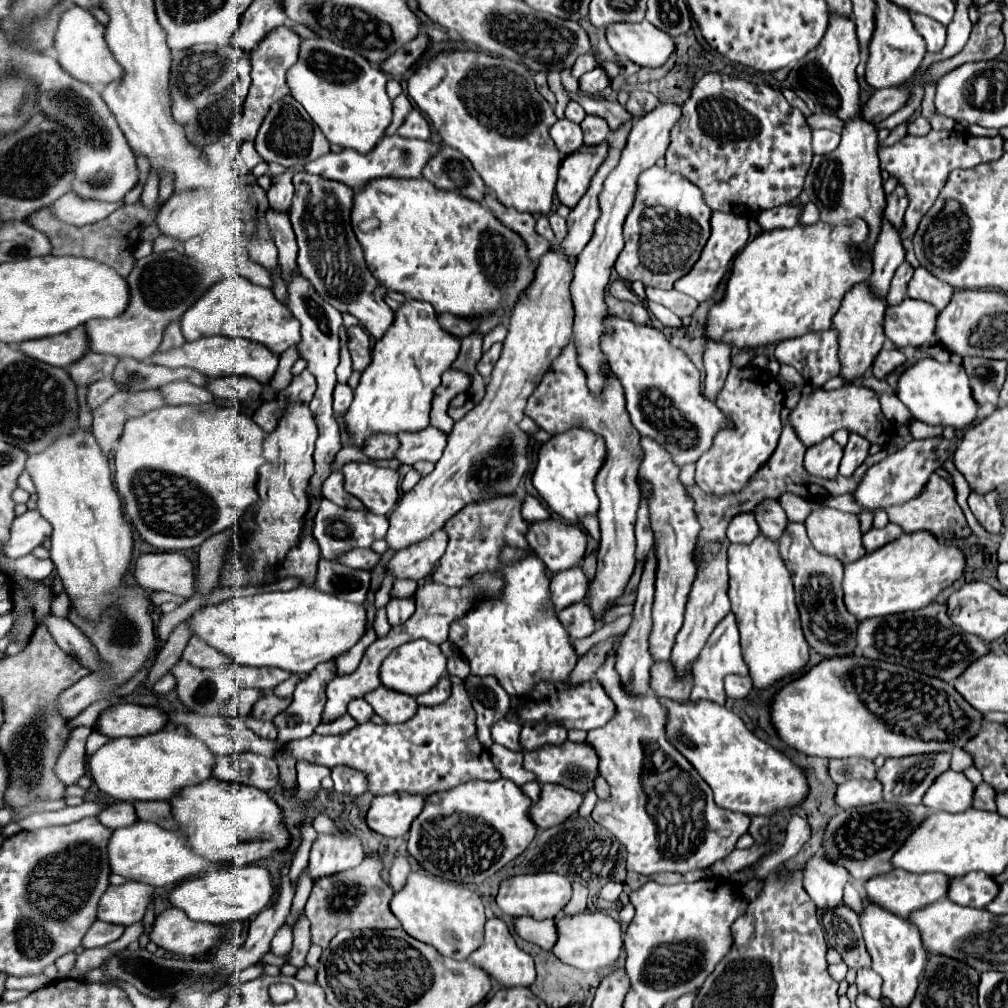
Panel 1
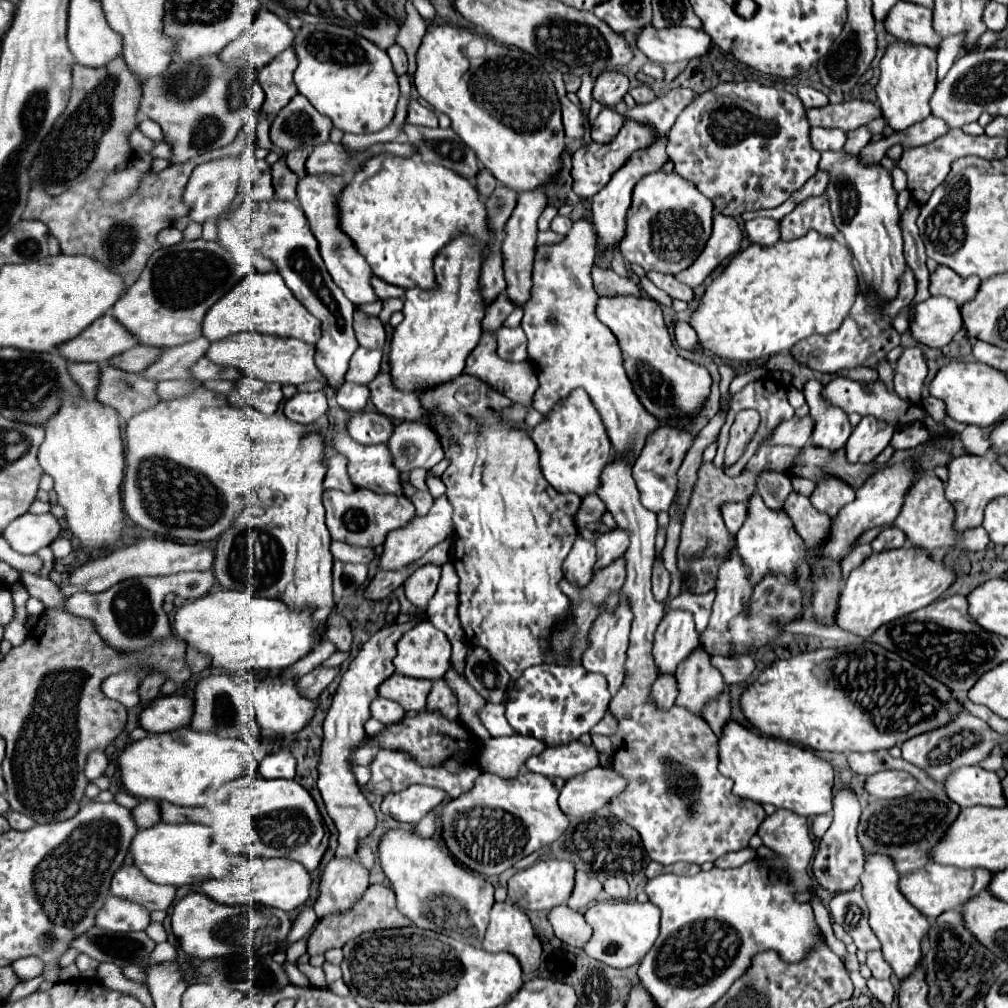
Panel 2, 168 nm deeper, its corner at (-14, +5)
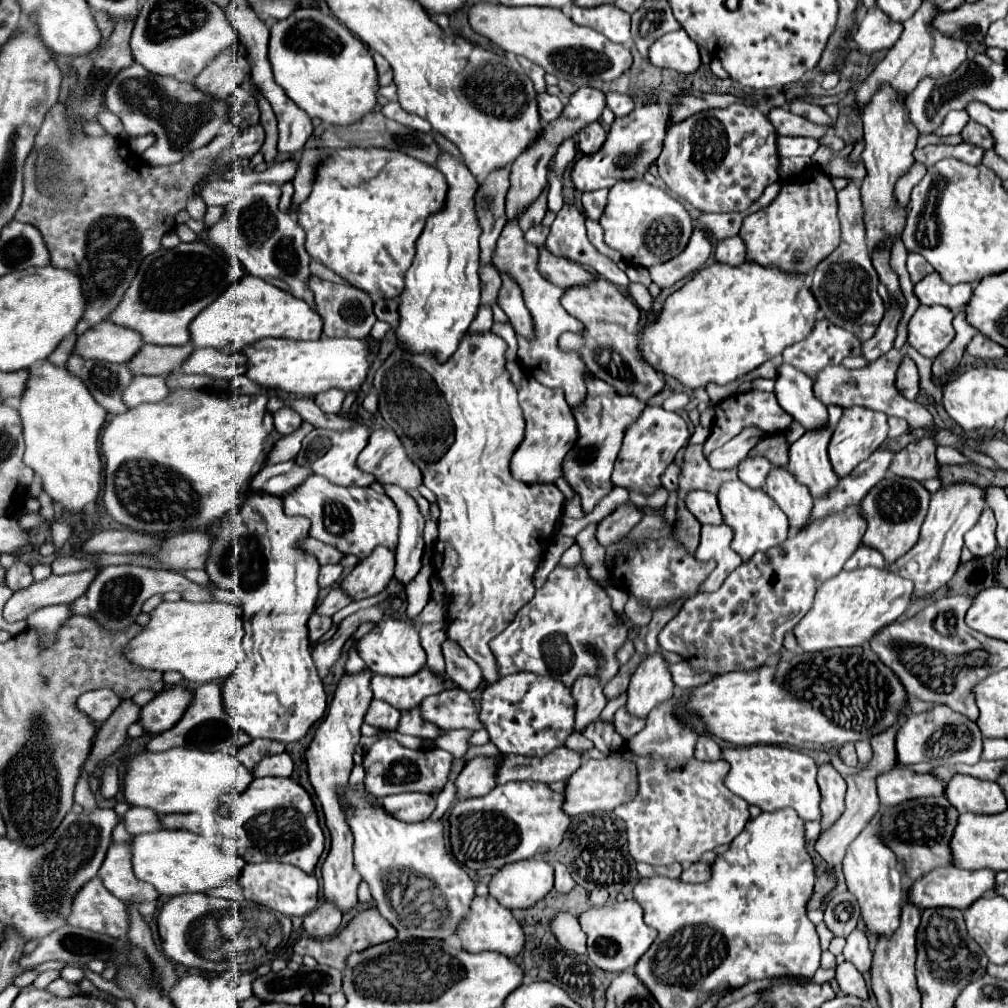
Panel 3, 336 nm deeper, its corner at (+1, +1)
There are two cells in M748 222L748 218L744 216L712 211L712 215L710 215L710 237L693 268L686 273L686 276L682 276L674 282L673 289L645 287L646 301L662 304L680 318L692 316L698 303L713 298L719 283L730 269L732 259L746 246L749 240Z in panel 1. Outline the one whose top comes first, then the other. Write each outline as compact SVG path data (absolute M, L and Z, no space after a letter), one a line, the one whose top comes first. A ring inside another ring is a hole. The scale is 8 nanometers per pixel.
M712 211L710 215L710 237L704 249L686 276L678 278L673 284L673 289L683 292L700 302L708 301L715 295L715 291L723 277L727 274L734 256L746 246L749 236L748 218L727 214L726 212Z
M645 287L646 301L657 302L674 312L676 316L692 316L698 306L698 301L678 292L676 289L665 290L657 287Z

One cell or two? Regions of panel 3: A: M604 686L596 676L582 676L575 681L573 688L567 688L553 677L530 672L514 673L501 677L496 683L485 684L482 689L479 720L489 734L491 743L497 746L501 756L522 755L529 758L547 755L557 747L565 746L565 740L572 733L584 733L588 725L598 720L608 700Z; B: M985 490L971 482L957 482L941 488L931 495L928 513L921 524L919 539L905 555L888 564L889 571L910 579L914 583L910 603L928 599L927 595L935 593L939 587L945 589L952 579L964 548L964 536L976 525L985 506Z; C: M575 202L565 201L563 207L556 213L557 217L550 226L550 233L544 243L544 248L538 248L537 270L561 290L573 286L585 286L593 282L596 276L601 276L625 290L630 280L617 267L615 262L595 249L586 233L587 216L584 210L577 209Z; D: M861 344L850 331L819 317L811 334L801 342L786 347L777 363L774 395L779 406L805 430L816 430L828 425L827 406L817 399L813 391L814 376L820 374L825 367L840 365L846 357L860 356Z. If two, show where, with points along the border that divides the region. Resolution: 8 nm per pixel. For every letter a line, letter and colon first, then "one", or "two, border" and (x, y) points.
A: two, border (572, 688), (571, 696), (574, 701), (572, 732)
B: one
C: two, border (544, 248), (553, 254), (564, 256), (573, 262), (587, 267), (596, 275)
D: two, border (780, 361), (788, 362), (813, 378)

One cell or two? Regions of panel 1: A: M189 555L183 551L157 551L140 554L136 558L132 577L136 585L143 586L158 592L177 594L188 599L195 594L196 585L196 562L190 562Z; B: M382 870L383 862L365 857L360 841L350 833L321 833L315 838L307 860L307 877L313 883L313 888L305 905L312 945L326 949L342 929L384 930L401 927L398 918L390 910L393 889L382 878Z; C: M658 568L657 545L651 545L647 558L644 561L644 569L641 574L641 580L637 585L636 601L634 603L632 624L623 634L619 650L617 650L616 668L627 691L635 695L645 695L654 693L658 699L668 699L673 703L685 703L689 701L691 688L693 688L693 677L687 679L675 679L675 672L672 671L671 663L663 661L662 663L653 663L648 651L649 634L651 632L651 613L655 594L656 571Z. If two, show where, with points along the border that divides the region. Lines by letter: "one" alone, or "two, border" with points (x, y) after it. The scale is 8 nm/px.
A: one
B: two, border (364, 856), (363, 860), (356, 867), (340, 871), (334, 875), (327, 875), (313, 883)
C: two, border (653, 663), (648, 668), (646, 681), (646, 685), (651, 692)

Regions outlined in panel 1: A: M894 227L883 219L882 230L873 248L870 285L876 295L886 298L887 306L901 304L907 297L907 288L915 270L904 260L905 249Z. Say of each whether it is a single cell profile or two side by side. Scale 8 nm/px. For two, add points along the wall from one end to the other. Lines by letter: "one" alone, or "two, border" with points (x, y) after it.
A: two, border (904, 260), (891, 275), (886, 297)

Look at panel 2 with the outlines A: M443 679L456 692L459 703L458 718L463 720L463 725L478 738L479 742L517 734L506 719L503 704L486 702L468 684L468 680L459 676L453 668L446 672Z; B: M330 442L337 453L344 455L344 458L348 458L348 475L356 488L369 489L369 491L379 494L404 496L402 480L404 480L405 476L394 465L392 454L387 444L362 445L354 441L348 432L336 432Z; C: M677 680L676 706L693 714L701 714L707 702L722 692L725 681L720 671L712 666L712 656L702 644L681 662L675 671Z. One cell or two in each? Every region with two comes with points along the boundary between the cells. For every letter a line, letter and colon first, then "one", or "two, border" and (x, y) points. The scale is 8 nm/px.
A: two, border (486, 702), (479, 710), (478, 715), (480, 722), (491, 737)
B: one
C: one

